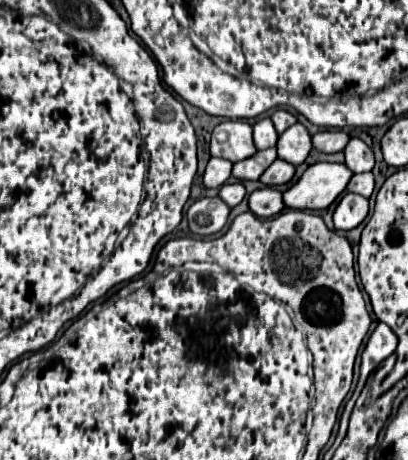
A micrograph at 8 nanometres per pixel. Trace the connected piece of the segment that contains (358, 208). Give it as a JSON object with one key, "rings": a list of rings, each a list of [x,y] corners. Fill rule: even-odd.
{"rings":[[[344,194],[336,206],[334,212],[334,226],[336,230],[352,230],[358,224],[364,222],[364,218],[368,216],[368,198],[360,196],[360,194]]]}

